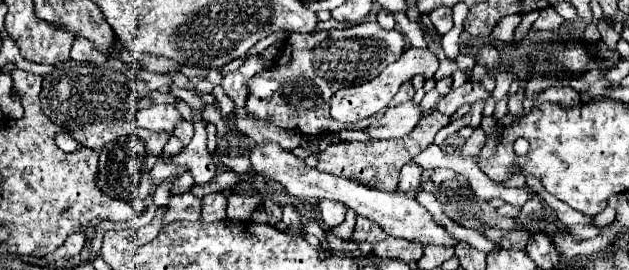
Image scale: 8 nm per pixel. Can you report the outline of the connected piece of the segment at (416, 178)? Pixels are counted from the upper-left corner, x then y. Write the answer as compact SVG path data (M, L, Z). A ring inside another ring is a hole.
M407 163L403 169L401 169L401 177L399 177L399 189L401 191L413 191L419 187L421 183L421 173L423 173L423 167L417 165L417 163Z

